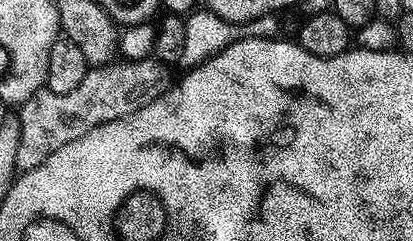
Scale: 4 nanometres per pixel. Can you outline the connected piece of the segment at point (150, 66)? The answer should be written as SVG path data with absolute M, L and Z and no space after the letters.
M155 59L116 64L89 68L86 79L82 79L74 91L66 91L66 95L58 95L45 87L30 95L30 99L19 106L20 138L16 167L20 173L38 167L46 155L54 155L58 147L74 143L74 139L86 135L86 131L94 131L94 127L102 123L134 115L134 111L146 107L146 103L158 99L158 95L162 95L170 84L169 70Z

